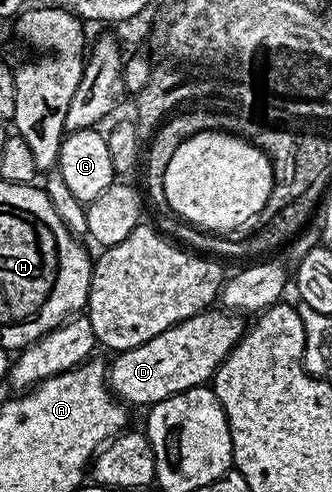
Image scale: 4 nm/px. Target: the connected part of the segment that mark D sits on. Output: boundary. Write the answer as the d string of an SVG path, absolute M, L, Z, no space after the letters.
M216 311L199 312L170 326L170 330L162 330L162 334L150 338L150 342L119 353L108 368L108 383L113 393L125 405L151 406L179 392L207 385L246 331L246 324L235 311Z

